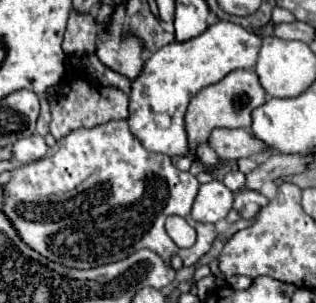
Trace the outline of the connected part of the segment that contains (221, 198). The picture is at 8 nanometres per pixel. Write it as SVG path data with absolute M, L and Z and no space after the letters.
M217 179L199 187L191 217L201 223L217 223L227 217L233 207L233 193Z

